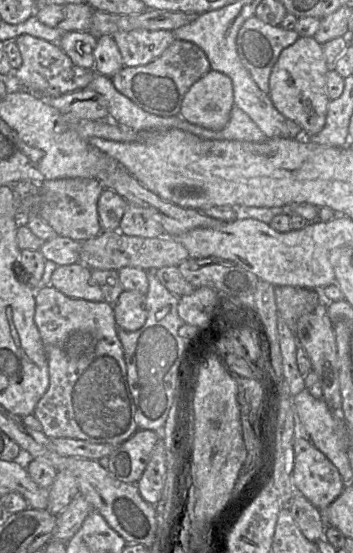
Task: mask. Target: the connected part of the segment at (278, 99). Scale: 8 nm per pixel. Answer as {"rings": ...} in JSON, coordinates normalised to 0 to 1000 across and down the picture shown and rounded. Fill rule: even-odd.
{"rings":[[[847,67],[799,90],[762,143],[759,172],[779,195],[810,215],[841,222],[864,248],[895,244],[915,233],[935,183],[924,146],[938,119],[924,112],[912,81],[887,67]]]}

